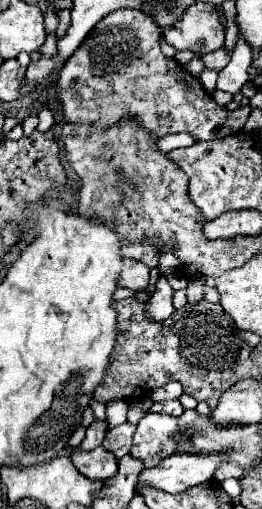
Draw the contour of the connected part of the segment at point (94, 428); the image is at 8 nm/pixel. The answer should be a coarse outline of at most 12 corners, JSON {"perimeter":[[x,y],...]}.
{"perimeter":[[92,421],[86,429],[82,449],[102,445],[108,423]]}

